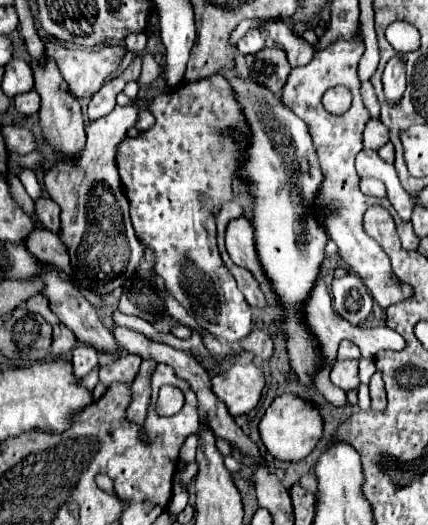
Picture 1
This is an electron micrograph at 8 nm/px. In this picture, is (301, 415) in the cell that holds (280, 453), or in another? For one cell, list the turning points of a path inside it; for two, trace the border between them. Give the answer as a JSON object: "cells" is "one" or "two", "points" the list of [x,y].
{"cells":"one","points":[[291,441]]}

